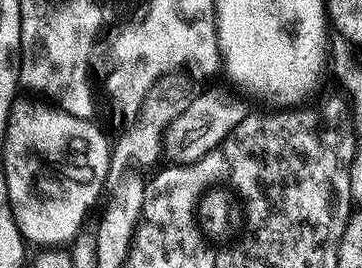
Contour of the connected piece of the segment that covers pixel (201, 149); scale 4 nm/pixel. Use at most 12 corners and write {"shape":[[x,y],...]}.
{"shape":[[226,87],[191,98],[166,130],[164,155],[187,163],[219,150],[248,106]]}

